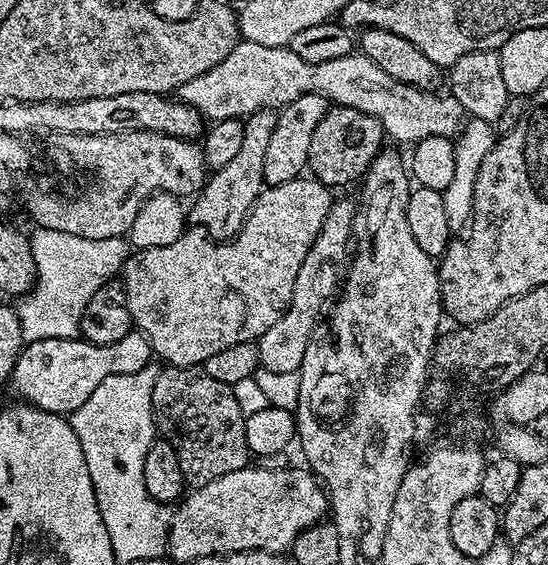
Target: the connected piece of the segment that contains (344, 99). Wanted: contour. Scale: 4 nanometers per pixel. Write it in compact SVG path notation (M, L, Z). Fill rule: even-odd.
M247 41L237 43L236 48L222 62L214 65L214 69L202 73L202 77L194 77L194 81L186 81L186 85L180 87L178 99L181 104L195 108L205 120L219 121L247 117L255 111L280 109L284 104L292 103L298 97L313 93L324 94L325 98L333 104L353 107L378 117L384 126L385 136L397 135L402 142L408 143L407 145L421 143L426 137L444 137L452 141L466 127L466 122L464 123L466 112L458 100L451 97L442 99L441 94L420 91L400 80L395 80L364 54L353 53L346 57L338 57L338 61L307 63L288 47L267 47L266 45L254 45Z

